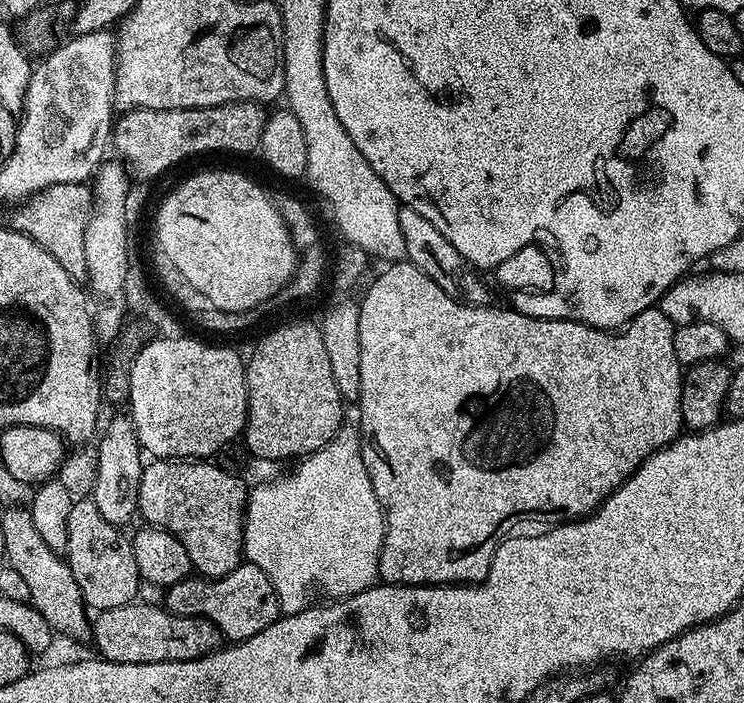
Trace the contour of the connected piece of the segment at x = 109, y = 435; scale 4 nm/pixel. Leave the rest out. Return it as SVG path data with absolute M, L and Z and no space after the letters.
M131 415L116 416L105 428L103 425L98 436L99 440L100 444L95 445L98 474L94 478L90 499L94 506L98 506L106 522L125 526L124 524L130 523L132 519L137 519L140 506L140 479L146 463Z

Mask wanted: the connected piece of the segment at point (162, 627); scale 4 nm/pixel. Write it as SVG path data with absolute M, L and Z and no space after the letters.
M133 602L114 606L105 612L96 612L90 624L90 640L96 643L99 659L115 664L153 664L163 660L193 660L213 651L221 643L222 636L215 624L199 616L179 616L163 606Z

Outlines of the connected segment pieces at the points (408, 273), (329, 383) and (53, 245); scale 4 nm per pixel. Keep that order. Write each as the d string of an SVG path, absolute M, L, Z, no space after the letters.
M392 262L387 265L388 268L372 285L368 288L364 300L359 301L360 317L358 318L358 334L362 338L362 390L358 407L360 407L360 420L358 427L360 429L360 441L362 442L362 462L366 462L366 470L370 474L370 482L374 486L374 494L378 502L384 508L384 545L380 551L380 575L379 579L386 584L474 584L485 580L490 570L492 555L496 552L501 540L505 539L513 531L515 524L520 524L523 520L549 520L549 525L555 526L561 522L569 520L578 520L585 516L591 516L606 497L618 486L622 486L634 473L640 468L640 463L646 458L650 458L660 448L666 448L673 440L681 435L684 419L682 418L682 386L684 377L682 375L682 366L674 354L674 334L676 328L662 314L658 306L653 306L642 310L626 326L626 330L617 334L612 330L603 328L591 328L585 324L579 324L573 320L543 320L534 318L527 311L515 312L512 308L492 308L493 306L481 306L479 304L460 304L438 282L426 278L422 270L418 270L413 264L407 262Z
M296 320L266 333L252 357L247 357L244 381L248 387L248 417L242 441L260 460L295 461L311 456L329 444L345 423L346 401L334 383L319 323Z
M87 183L78 184L55 184L41 192L35 192L28 197L12 212L11 227L20 232L23 236L28 236L66 274L70 274L76 281L80 282L88 275L86 270L86 246L84 245L84 235L86 234L86 222L88 213L92 210L92 189Z

